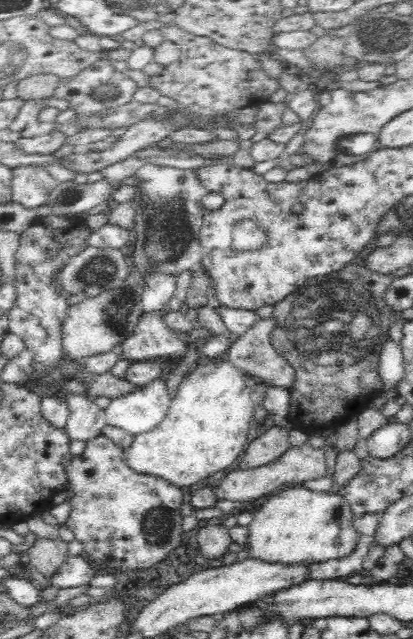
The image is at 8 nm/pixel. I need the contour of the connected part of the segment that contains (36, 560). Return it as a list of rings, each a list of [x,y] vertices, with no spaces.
[[[37,539],[25,553],[25,559],[28,564],[37,568],[49,580],[50,576],[54,574],[58,567],[61,567],[61,564],[65,563],[68,557],[67,543],[61,539]]]

